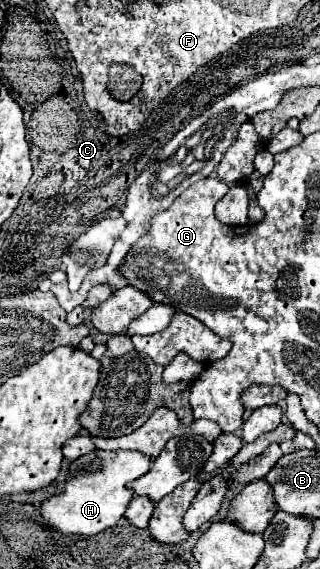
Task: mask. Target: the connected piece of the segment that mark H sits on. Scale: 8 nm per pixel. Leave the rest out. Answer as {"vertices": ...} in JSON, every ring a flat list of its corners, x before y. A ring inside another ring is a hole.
{"vertices":[[101,451,83,455,69,465,65,487,59,495,53,495,41,503,43,523,65,535,97,535,109,527,115,527,123,517,133,491,125,485,151,467,151,459,139,451]]}

